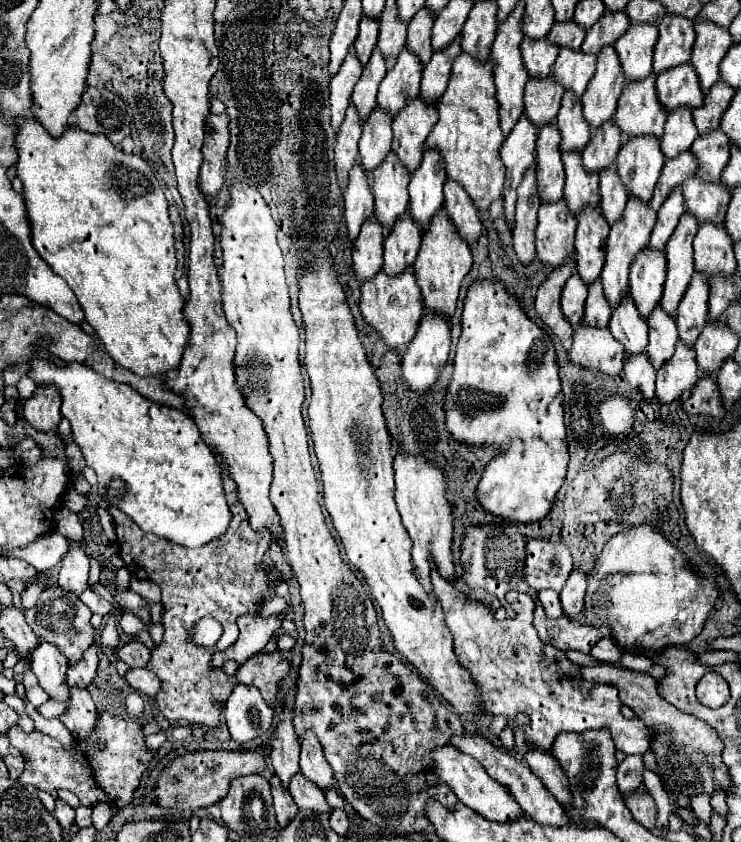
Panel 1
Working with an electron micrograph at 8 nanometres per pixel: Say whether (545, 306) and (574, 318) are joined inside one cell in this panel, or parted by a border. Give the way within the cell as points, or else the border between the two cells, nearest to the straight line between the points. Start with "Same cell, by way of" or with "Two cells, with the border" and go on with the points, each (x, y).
Two cells, with the border (575, 327), (564, 318), (559, 301), (566, 280), (576, 270)

